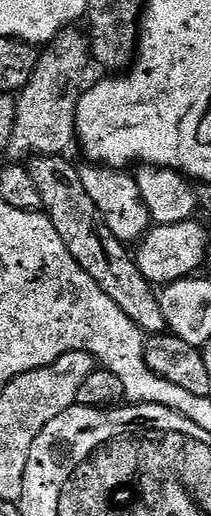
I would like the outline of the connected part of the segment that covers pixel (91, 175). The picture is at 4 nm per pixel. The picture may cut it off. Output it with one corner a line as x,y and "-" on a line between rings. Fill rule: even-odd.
92,163
84,167
86,169
77,177
78,183
81,184
79,197
84,208
91,214
93,226
97,228
102,241
106,243
118,241
121,245
131,244
130,246
140,242
150,228
151,222
141,204
136,180
126,172
112,171

